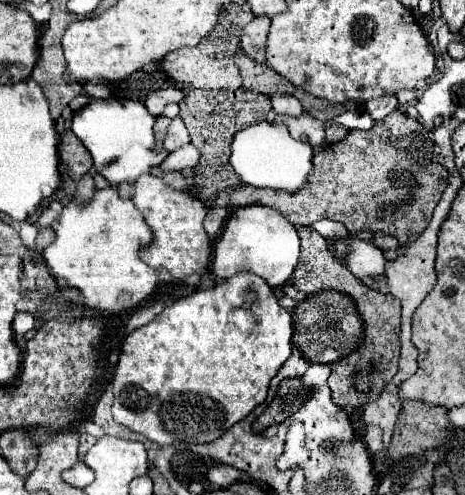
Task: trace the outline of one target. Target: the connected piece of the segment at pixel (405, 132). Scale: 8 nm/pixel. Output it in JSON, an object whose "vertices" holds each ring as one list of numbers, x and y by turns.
{"vertices":[[395,109,385,119,375,121,373,129,349,131,343,141,319,149,313,157,311,181,297,193,241,185,233,191,221,191,215,199,203,203,225,209,261,203,279,209,293,225,333,219,341,221,349,233,363,229,381,231,395,237,401,247,407,247,427,227,447,179,449,171,439,163,429,131,417,119]]}

